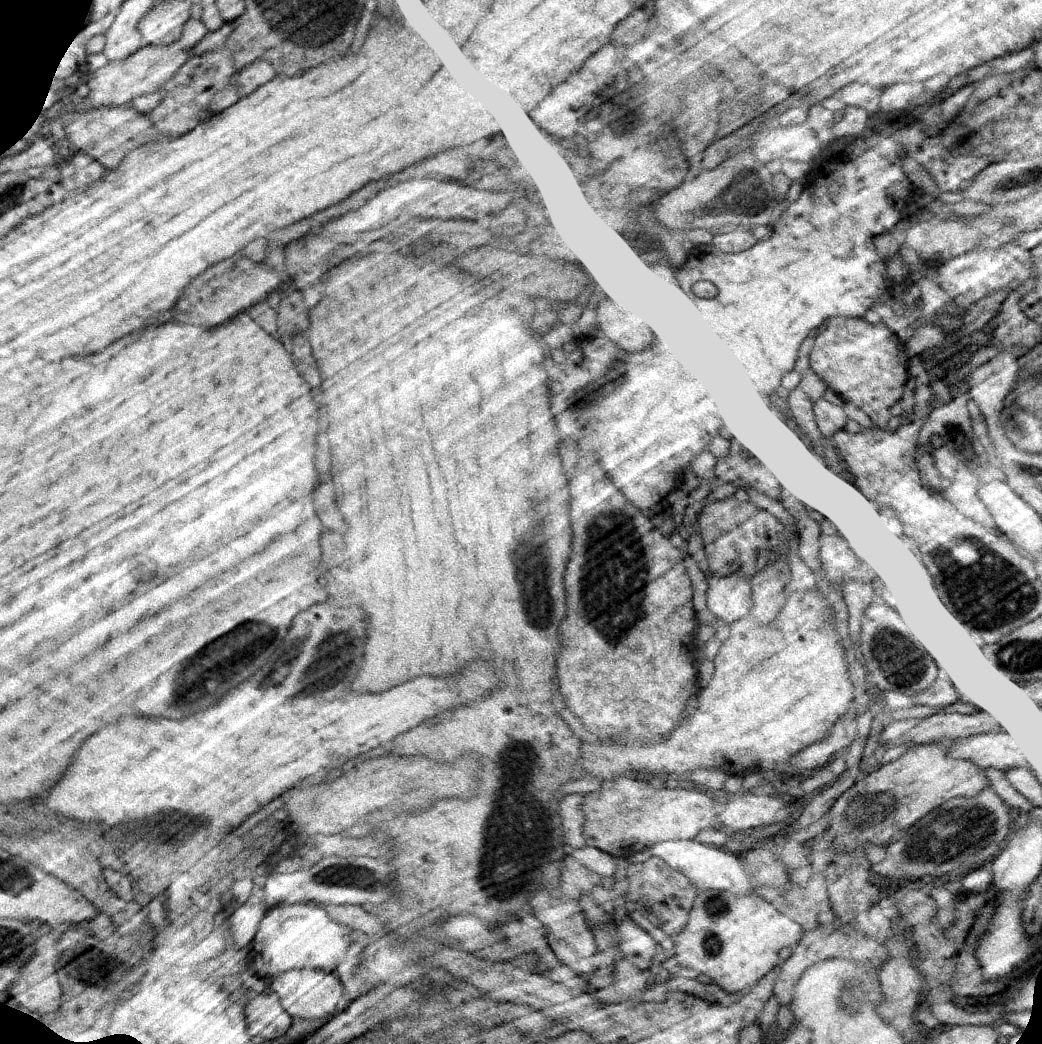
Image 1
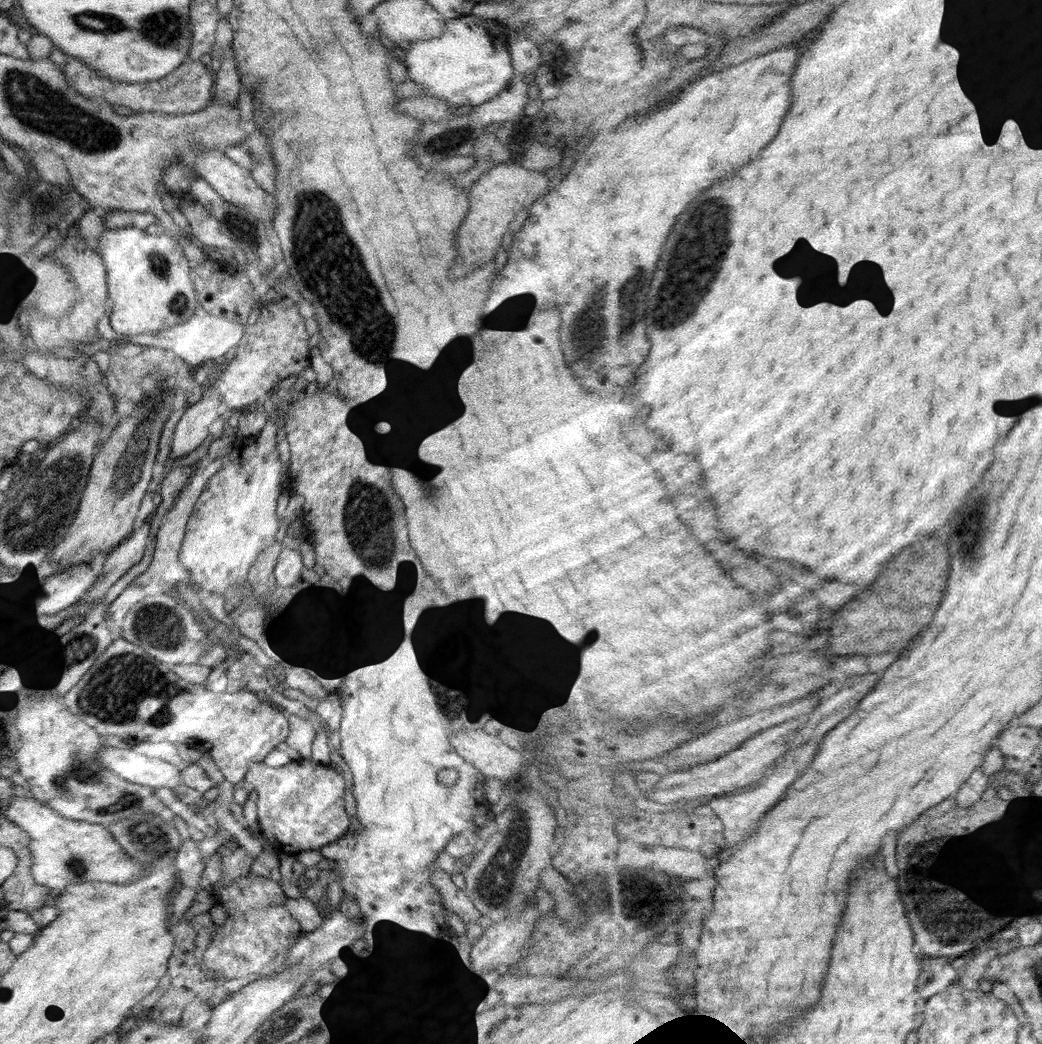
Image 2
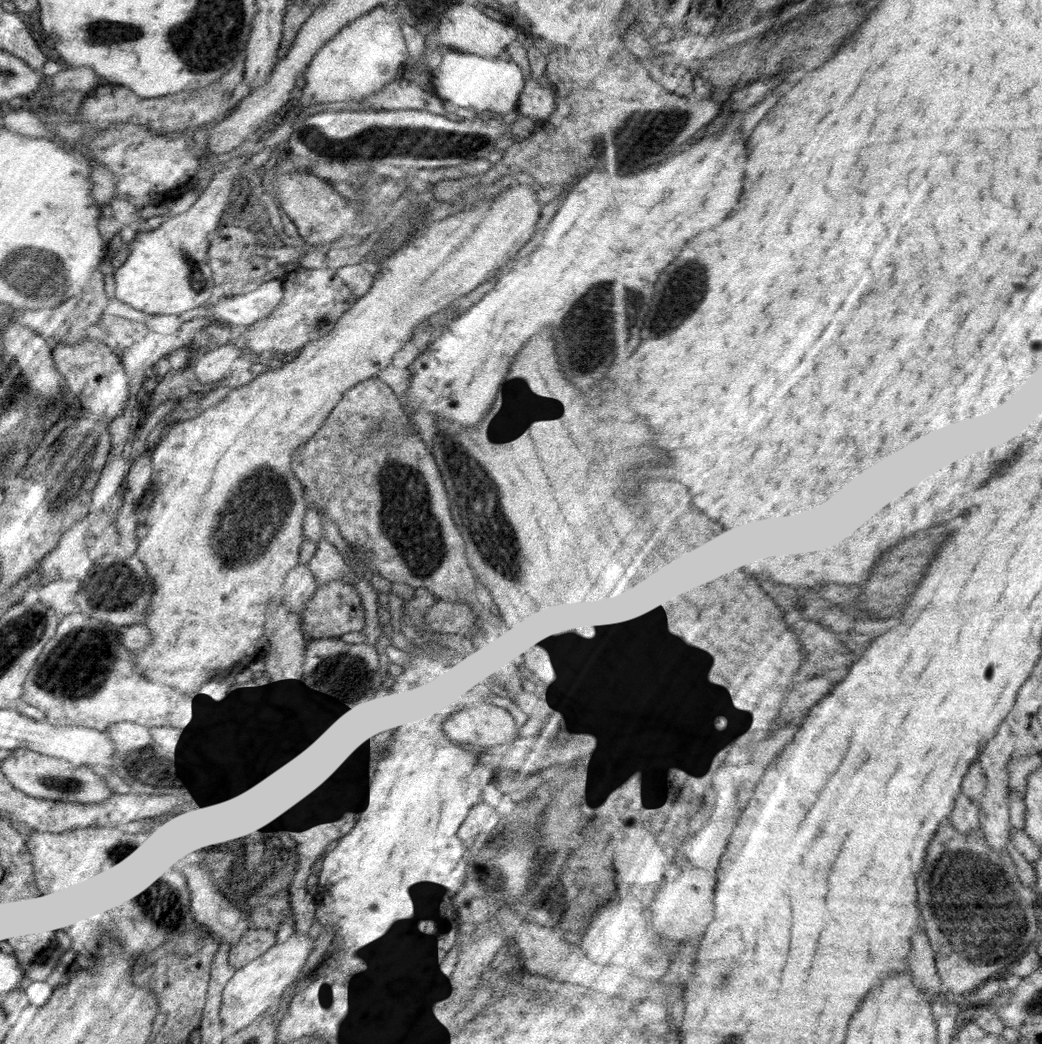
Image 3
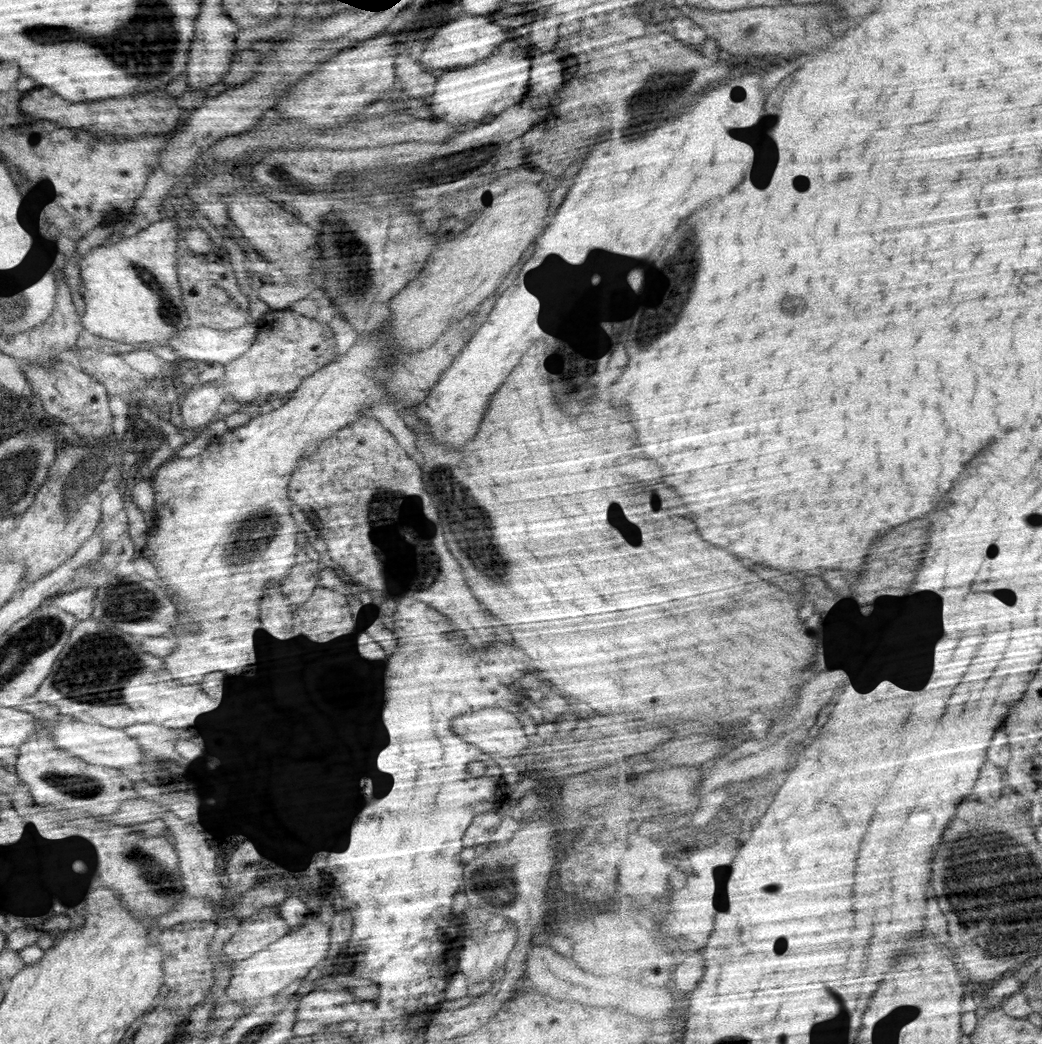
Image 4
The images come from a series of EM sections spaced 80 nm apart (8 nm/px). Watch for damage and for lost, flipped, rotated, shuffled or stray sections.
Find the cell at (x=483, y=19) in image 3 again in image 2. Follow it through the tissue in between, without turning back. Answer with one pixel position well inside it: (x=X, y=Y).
(x=405, y=18)

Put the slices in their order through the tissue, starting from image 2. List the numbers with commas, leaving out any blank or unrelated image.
2, 1, 4, 3

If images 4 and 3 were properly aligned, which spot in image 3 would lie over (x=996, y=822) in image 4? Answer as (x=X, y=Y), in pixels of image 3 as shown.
(x=972, y=840)

